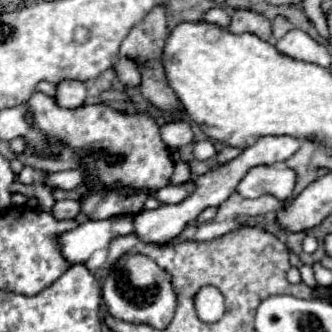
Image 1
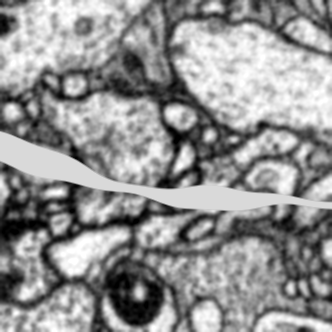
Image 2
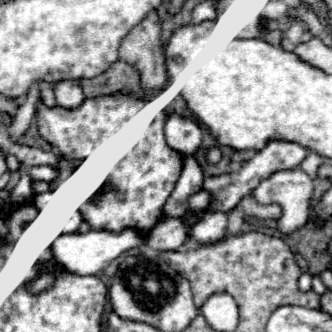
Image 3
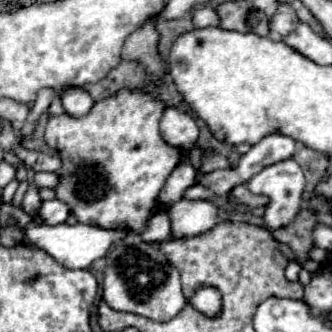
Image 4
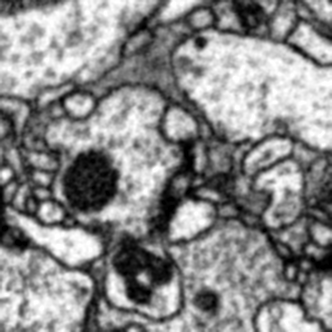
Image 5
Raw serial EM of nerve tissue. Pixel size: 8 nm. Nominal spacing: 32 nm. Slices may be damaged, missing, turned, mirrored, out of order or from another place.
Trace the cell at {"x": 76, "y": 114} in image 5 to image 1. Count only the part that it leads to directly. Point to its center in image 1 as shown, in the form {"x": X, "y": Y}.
{"x": 69, "y": 93}

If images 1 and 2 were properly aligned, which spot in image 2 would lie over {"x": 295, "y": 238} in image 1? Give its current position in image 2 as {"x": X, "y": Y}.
{"x": 294, "y": 246}

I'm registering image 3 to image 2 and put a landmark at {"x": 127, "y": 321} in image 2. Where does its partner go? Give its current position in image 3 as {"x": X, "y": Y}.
{"x": 139, "y": 311}

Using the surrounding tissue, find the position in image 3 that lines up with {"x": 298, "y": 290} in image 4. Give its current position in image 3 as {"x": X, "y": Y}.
{"x": 310, "y": 300}

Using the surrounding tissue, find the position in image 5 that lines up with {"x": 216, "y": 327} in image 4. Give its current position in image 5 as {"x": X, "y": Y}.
{"x": 216, "y": 327}

